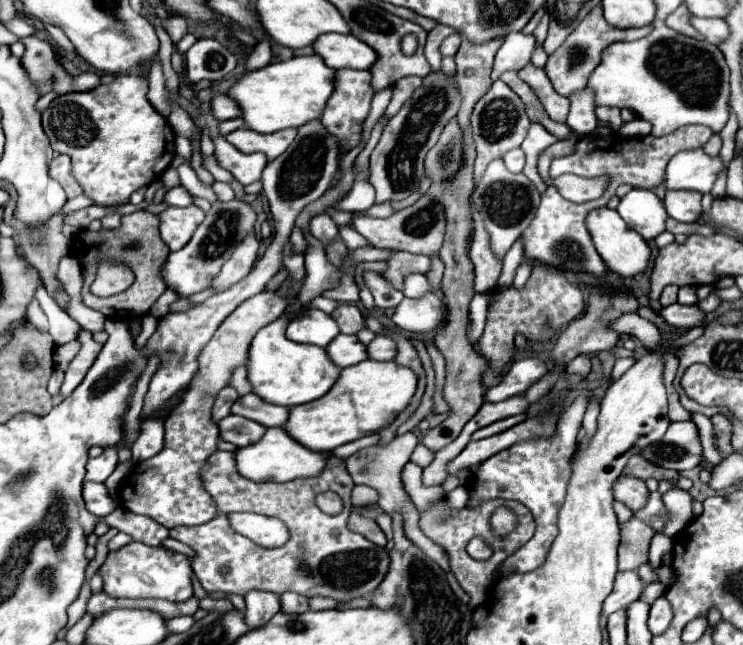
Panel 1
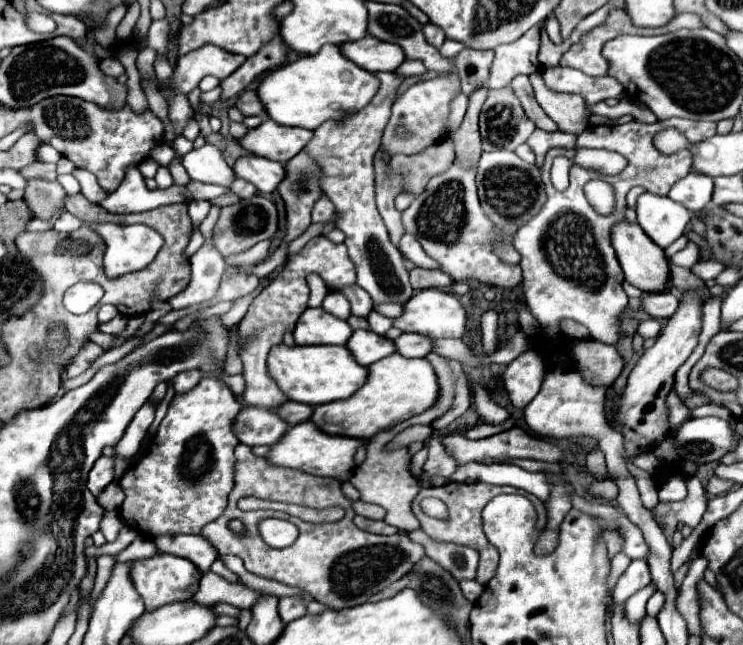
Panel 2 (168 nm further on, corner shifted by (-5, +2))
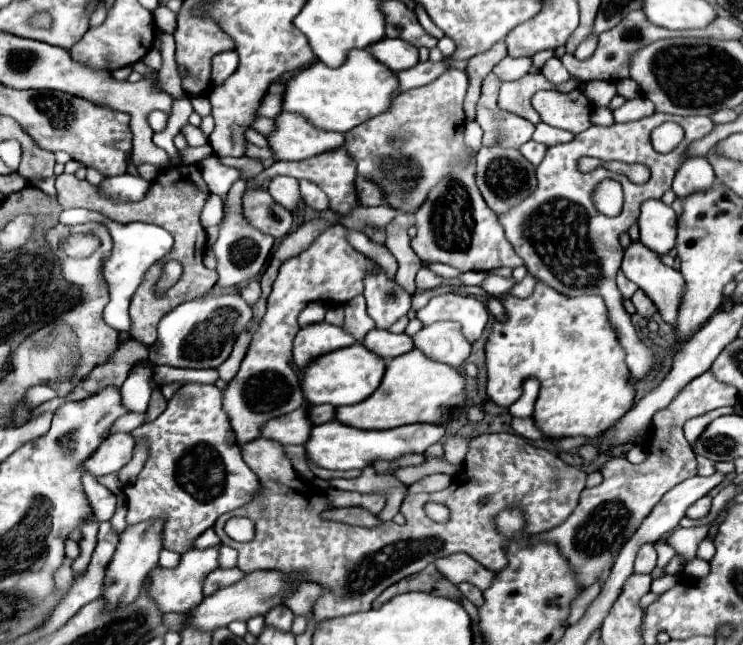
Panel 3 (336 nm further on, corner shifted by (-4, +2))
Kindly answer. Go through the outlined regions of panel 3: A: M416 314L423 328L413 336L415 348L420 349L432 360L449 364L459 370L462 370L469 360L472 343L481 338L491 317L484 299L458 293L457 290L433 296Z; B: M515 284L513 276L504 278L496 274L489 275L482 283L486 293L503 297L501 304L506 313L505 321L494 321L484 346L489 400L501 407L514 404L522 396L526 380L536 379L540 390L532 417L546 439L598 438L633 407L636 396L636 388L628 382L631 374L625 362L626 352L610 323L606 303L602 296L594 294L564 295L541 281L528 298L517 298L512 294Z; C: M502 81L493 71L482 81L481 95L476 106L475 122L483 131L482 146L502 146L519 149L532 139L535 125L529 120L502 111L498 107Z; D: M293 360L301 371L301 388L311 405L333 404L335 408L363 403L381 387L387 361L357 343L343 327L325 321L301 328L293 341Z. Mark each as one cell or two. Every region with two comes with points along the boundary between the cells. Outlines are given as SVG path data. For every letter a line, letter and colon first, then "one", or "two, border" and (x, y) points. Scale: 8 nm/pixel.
A: two, border (423, 326), (439, 320), (454, 321), (460, 327), (462, 334), (471, 343)
B: one
C: one
D: two, border (356, 343), (319, 355), (301, 372)

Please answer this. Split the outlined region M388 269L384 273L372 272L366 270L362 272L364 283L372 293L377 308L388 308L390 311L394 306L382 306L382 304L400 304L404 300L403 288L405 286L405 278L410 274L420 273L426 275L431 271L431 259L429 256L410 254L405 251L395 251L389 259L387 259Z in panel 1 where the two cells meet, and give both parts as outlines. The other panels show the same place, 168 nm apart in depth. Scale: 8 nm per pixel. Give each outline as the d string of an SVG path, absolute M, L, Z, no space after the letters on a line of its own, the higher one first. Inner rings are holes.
M395 251L387 259L388 269L383 273L397 291L403 291L405 278L410 274L420 273L426 275L431 271L429 256L410 254L405 251Z
M366 270L362 272L362 276L366 287L372 293L377 308L388 308L391 311L394 306L382 306L382 304L396 304L398 306L404 300L403 291L397 291L397 288L394 288L383 273Z

